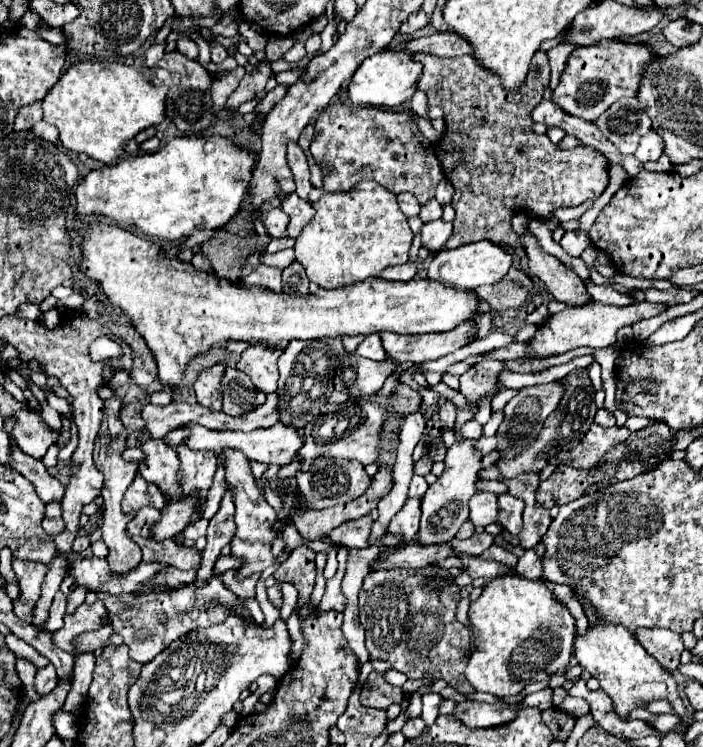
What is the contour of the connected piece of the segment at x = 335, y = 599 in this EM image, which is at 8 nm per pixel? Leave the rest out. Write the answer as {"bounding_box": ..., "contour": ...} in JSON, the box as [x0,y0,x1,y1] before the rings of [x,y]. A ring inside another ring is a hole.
{"bounding_box":[318,547,349,612],"contour":[[[339,547],[337,549],[338,569],[334,578],[328,579],[326,582],[326,592],[318,604],[318,612],[324,612],[324,610],[338,610],[338,612],[344,612],[344,606],[346,606],[346,598],[342,592],[341,583],[346,571],[347,558],[349,550],[345,547]]]}

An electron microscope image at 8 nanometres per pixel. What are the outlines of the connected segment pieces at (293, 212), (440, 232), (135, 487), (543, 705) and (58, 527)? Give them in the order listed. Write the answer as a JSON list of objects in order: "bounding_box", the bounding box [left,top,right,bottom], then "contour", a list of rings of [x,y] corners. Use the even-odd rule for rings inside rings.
[{"bounding_box":[280,192,314,238],"contour":[[[296,192],[288,194],[288,196],[282,200],[280,208],[290,216],[288,238],[296,238],[296,236],[302,232],[302,228],[304,228],[304,226],[312,220],[312,216],[314,216],[312,204],[310,204],[308,200],[302,200],[300,196],[296,196]]]},{"bounding_box":[422,220,452,252],"contour":[[[434,220],[434,222],[428,222],[424,224],[422,228],[422,244],[432,252],[440,252],[446,244],[446,240],[450,238],[452,234],[452,224],[450,222],[444,222],[444,220]]]},{"bounding_box":[122,476,164,514],"contour":[[[136,476],[132,486],[126,492],[126,498],[122,500],[122,508],[126,514],[138,514],[142,506],[154,506],[154,508],[164,508],[164,496],[156,488],[156,484],[146,482],[142,476]]]},{"bounding_box":[522,688,552,710],"contour":[[[544,688],[540,692],[534,692],[534,694],[528,694],[524,700],[522,700],[522,706],[536,706],[540,710],[548,710],[552,708],[552,688]]]},{"bounding_box":[42,518,66,536],"contour":[[[44,518],[42,526],[44,526],[44,530],[46,530],[48,534],[52,534],[52,536],[58,536],[58,534],[62,534],[62,532],[66,530],[66,522],[64,522],[62,518],[54,518],[54,520]]]}]

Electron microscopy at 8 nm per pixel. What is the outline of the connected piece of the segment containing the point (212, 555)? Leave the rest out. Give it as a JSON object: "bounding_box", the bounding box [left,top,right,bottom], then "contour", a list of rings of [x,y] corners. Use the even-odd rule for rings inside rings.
{"bounding_box":[194,492,236,586],"contour":[[[226,492],[224,498],[222,498],[222,504],[220,504],[220,510],[210,520],[208,534],[206,534],[208,544],[206,544],[206,548],[202,552],[202,566],[198,570],[194,586],[208,584],[208,580],[212,578],[212,564],[214,564],[214,560],[218,560],[220,550],[226,544],[230,544],[230,540],[234,536],[234,530],[236,530],[234,512],[236,512],[236,508],[232,504],[232,492]]]}

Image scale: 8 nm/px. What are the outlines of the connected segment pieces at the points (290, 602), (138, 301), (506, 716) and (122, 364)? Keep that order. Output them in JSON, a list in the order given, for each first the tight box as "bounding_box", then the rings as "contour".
[{"bounding_box":[278,584,298,620],"contour":[[[278,584],[280,592],[282,592],[282,608],[280,608],[280,616],[284,620],[290,618],[290,614],[294,612],[296,608],[296,602],[298,602],[298,592],[292,584]]]},{"bounding_box":[82,224,480,388],"contour":[[[94,224],[84,236],[82,244],[82,270],[88,278],[96,280],[108,300],[120,306],[144,336],[158,362],[158,376],[166,388],[176,388],[184,378],[188,362],[210,350],[214,344],[224,344],[228,340],[244,342],[274,342],[286,344],[290,340],[322,340],[346,334],[374,334],[374,332],[394,332],[394,334],[426,334],[426,332],[446,332],[462,324],[464,320],[474,320],[478,316],[480,298],[476,292],[460,292],[440,284],[436,280],[414,278],[408,282],[386,282],[378,278],[368,278],[358,284],[344,288],[324,290],[316,294],[276,294],[262,288],[244,288],[242,284],[232,284],[220,280],[214,274],[200,274],[192,264],[184,264],[176,258],[168,260],[164,254],[148,240],[138,238],[118,226]]]},{"bounding_box":[454,700,516,728],"contour":[[[464,700],[456,704],[454,716],[462,720],[468,728],[492,728],[514,720],[516,710],[512,710],[508,704],[484,704],[484,702]]]},{"bounding_box":[110,334,132,372],"contour":[[[110,334],[110,338],[112,338],[114,342],[118,342],[118,344],[124,348],[124,356],[122,356],[120,360],[114,360],[112,366],[114,366],[116,370],[120,370],[120,368],[126,370],[126,372],[132,370],[132,348],[128,348],[128,344],[124,344],[120,338],[116,338],[116,336],[112,336],[112,334]]]}]

